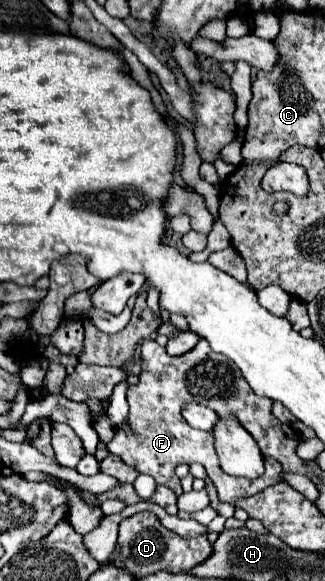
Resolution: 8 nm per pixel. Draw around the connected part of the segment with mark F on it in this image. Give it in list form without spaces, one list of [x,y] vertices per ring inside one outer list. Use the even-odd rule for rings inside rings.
[[[202,338],[190,352],[182,356],[170,356],[162,346],[154,340],[144,340],[142,346],[142,370],[140,370],[140,384],[128,388],[128,404],[130,412],[122,426],[116,430],[116,436],[108,442],[108,452],[118,454],[126,464],[136,466],[142,474],[152,476],[158,484],[170,486],[172,490],[180,492],[180,478],[176,478],[178,464],[198,462],[206,468],[210,480],[216,486],[216,492],[222,502],[236,504],[238,500],[250,498],[264,490],[266,486],[278,484],[284,472],[302,474],[306,468],[306,460],[300,460],[296,454],[298,436],[288,430],[272,414],[272,400],[260,398],[252,392],[252,388],[242,380],[242,372],[234,368],[234,362],[228,356],[216,354],[208,342]],[[186,404],[202,404],[212,408],[218,416],[236,418],[256,440],[266,458],[266,472],[258,480],[246,478],[232,478],[220,467],[218,456],[214,449],[214,436],[209,432],[194,429],[184,420],[182,408]]]

